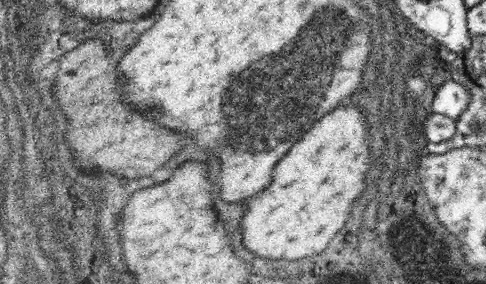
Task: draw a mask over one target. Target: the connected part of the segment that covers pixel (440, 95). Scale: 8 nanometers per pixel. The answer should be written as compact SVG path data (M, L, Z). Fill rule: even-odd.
M451 80L444 83L434 96L431 110L458 121L460 115L470 106L470 97L464 94L464 90L459 81Z

